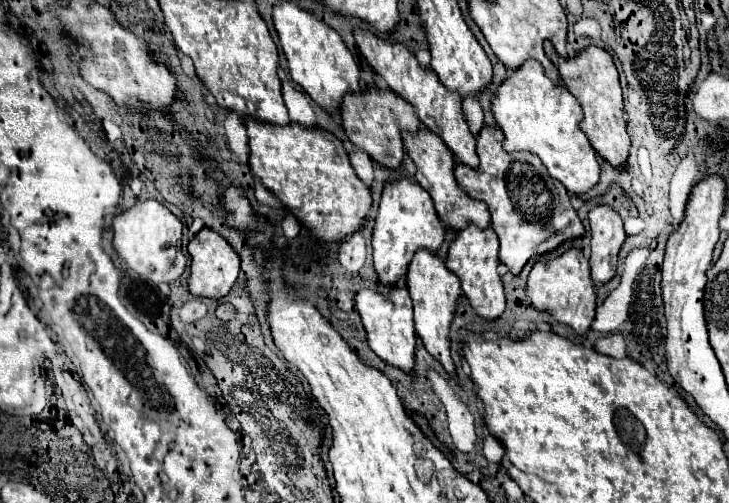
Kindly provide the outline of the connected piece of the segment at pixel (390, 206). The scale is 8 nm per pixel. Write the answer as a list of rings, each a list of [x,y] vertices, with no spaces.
[[[399,179],[397,183],[387,183],[383,189],[379,213],[373,229],[373,265],[377,271],[379,283],[393,287],[397,285],[419,249],[437,251],[443,243],[445,227],[437,217],[431,197],[421,189],[421,185],[411,183],[409,179]]]

